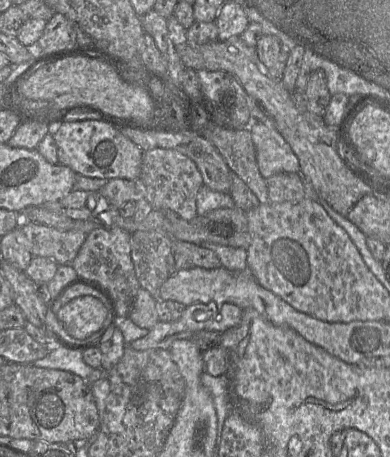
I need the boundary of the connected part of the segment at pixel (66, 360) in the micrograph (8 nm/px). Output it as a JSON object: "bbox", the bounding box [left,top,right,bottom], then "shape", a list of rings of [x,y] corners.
{"bbox":[32,344,94,379],"shape":[[[53,344],[44,358],[38,359],[32,364],[36,367],[69,371],[86,379],[94,368],[84,362],[82,355],[83,351],[70,350]]]}

